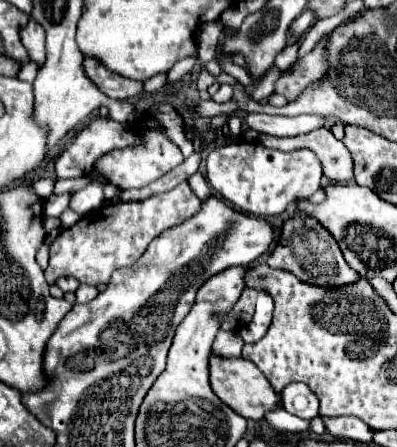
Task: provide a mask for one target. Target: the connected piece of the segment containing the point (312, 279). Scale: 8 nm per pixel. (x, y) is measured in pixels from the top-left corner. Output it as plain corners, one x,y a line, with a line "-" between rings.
292,217
280,227
280,239
276,243
276,249
268,257
270,267
278,267
284,271
294,273
300,281
324,285
324,287
338,287
344,283
356,281
360,275
354,273
354,269
348,267
348,263
342,257
342,251
334,237
314,221
314,217

